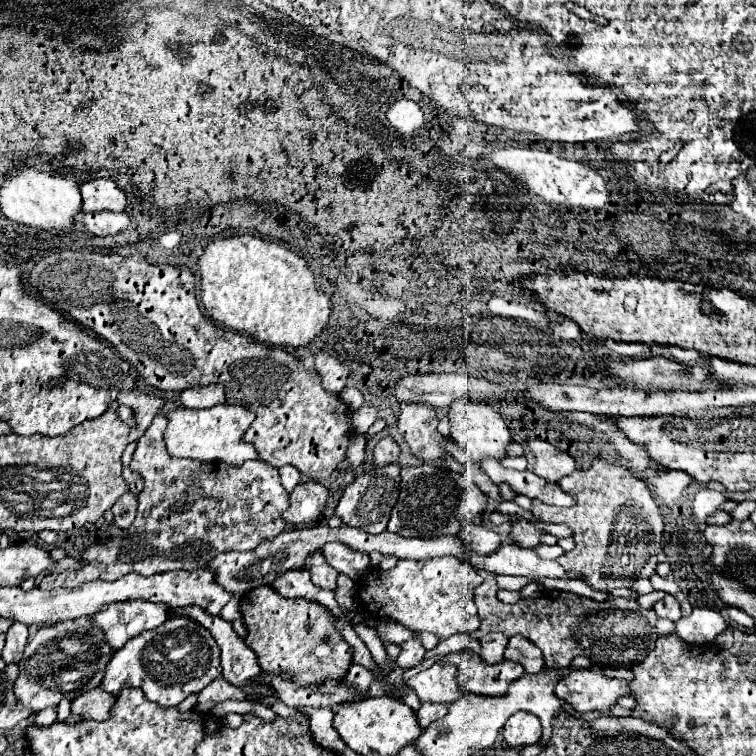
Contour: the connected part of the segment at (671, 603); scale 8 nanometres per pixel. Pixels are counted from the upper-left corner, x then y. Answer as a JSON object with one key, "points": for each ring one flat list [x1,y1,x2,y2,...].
{"points":[[666,594,662,600,658,600,658,602,652,606,652,610,658,614,658,618,668,618,668,620,672,620,672,622,676,622,676,620,682,616,680,604,678,604,676,596,672,596,672,594]]}

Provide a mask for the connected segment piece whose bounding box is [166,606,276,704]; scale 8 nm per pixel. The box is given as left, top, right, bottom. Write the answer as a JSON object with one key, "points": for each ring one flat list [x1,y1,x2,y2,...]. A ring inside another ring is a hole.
{"points":[[188,606,188,608,180,608,180,610,168,610,166,614,168,614,168,618,170,618,170,616,172,616,172,618,186,616,186,618,190,618,190,620,198,622,200,626,204,626,204,628,214,636,214,640,218,642,218,646,220,646,220,650,222,650,222,668,224,668,224,670,222,670,222,678,224,678,224,680,228,680,230,684,242,688,246,694,262,696,268,704,276,700,276,696,274,696,274,692,272,692,270,688,264,688,264,686,256,686,256,684,254,684,254,678,262,674,262,670,260,670,258,664,256,664,256,654,244,644,242,638,238,638,238,634,234,632,234,628,232,628,230,622,222,620,220,616,212,616,212,614,204,612,202,608,192,608,192,606]]}

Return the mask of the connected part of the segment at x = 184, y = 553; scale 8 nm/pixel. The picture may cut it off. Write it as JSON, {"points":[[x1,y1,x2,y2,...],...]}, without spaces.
{"points":[[158,414,154,418,154,422,150,424,150,428,142,434,142,438,138,440,138,446,134,450,134,456,132,456,132,462,130,462,130,468,134,472,138,472,142,478,144,478,144,490,138,494,138,514,136,514,136,520,132,522,132,526,128,530,122,530,122,538,104,538,92,546,88,546,80,556,76,556,76,560,82,562,80,570,68,570,68,572,60,572,60,574,50,574,42,580,40,588,44,590,52,590,56,586,78,586,78,584,84,584,84,582,90,582,90,580,118,580,122,578,124,574,128,572,136,572,136,574,144,574,144,576,152,576,152,574,160,574,160,572,168,572,168,570,198,570,202,566,206,566,212,558,216,558,218,554,222,552,230,552,230,550,252,550,256,548,262,540,272,540,276,538,284,528,286,528,286,522,282,520,282,512,288,510,290,502,288,502,288,492,284,490,282,482,280,482,280,476,278,476,278,468,272,468,260,460,252,460,252,462,244,462,242,466,230,467,226,464,206,463,198,460,186,460,186,458,172,458,168,456,166,448,164,448,164,428,166,428,166,416,164,414]]}

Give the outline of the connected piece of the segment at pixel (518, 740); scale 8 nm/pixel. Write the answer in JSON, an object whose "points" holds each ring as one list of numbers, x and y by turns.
{"points":[[516,712,504,724,504,742,510,748,532,746,542,738,542,726,530,712]]}

